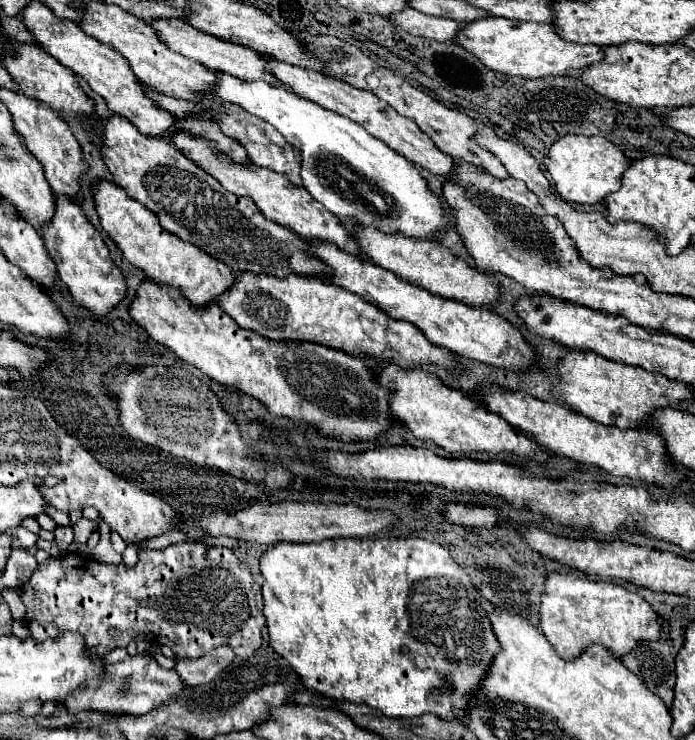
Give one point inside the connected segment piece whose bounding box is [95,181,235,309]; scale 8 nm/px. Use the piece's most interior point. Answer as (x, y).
(166, 259)

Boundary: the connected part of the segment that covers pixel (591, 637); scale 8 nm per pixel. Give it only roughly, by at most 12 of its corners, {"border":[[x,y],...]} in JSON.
{"border":[[551,573],[541,631],[565,661],[593,643],[623,657],[661,637],[619,583]]}

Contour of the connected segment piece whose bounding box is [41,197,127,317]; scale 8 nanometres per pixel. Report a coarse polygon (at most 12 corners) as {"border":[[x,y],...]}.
{"border":[[57,197],[41,229],[59,277],[95,317],[127,295],[83,209]]}

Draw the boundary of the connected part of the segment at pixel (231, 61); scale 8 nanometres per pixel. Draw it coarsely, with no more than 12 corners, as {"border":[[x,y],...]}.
{"border":[[153,21],[159,39],[241,81],[291,91],[267,57],[179,21]]}

